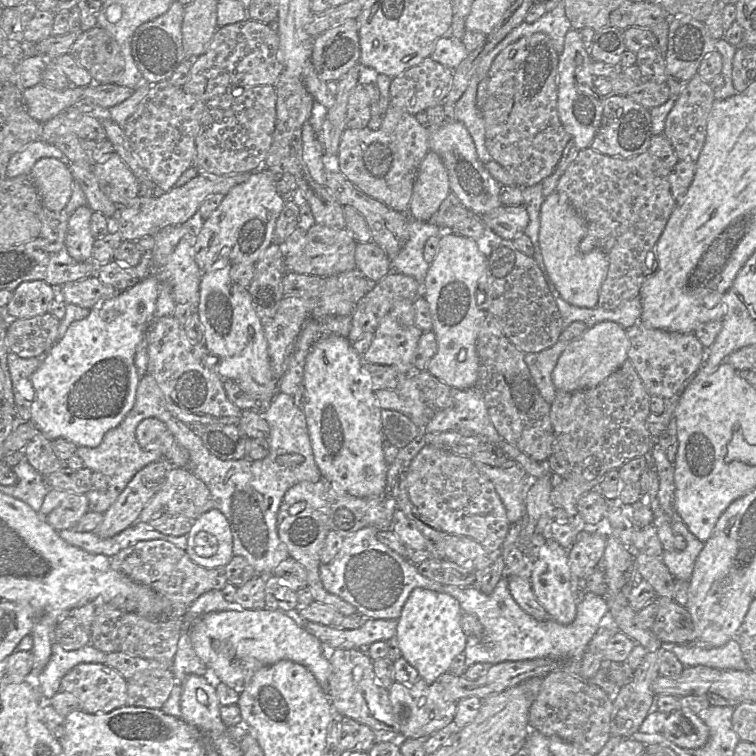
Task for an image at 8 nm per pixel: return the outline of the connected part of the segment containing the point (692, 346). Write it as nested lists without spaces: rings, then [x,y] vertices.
[[[641,321],[626,329],[626,332],[630,342],[628,360],[633,364],[649,395],[661,397],[666,401],[679,397],[707,356],[707,350],[694,332],[678,333],[652,329]]]

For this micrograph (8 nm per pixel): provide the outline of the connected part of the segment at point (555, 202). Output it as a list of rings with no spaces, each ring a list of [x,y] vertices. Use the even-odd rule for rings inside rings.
[[[554,191],[545,198],[540,211],[539,244],[547,274],[567,303],[581,308],[596,308],[599,290],[607,276],[609,260],[599,248],[588,253],[581,252],[580,242],[586,234],[584,219],[564,195]]]

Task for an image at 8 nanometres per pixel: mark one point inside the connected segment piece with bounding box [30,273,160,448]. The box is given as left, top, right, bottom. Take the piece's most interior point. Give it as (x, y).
(87, 384)

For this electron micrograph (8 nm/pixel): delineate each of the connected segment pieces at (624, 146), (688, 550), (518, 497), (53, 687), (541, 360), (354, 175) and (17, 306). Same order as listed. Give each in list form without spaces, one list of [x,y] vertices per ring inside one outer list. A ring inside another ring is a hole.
[[[613,93],[603,98],[601,122],[590,148],[612,157],[631,158],[648,150],[651,136],[649,109],[626,95]]]
[[[678,517],[671,522],[671,528],[675,534],[680,534],[684,537],[687,545],[683,551],[663,551],[662,560],[674,579],[689,581],[696,559],[702,551],[704,543],[697,539]]]
[[[474,462],[474,464],[493,484],[506,509],[510,524],[521,521],[525,514],[526,494],[534,479],[530,478],[519,464],[506,469],[482,462]]]
[[[53,642],[51,647],[51,656],[47,665],[39,672],[38,676],[32,677],[32,684],[39,689],[43,699],[49,700],[58,691],[60,691],[60,683],[62,678],[76,665],[80,663],[106,663],[107,654],[103,651],[96,649],[93,645],[88,644],[80,649],[73,651],[64,650],[57,642]]]
[[[558,340],[552,347],[537,353],[525,353],[524,360],[543,399],[551,405],[556,388],[552,382],[552,372],[560,355],[570,342]]]
[[[390,104],[379,130],[371,130],[368,126],[345,129],[337,155],[339,171],[366,195],[383,202],[393,210],[408,214],[418,169],[430,151],[429,135],[429,127],[422,126],[416,116]]]
[[[43,280],[20,284],[5,306],[6,314],[15,319],[27,319],[48,312],[50,303],[57,297],[57,290]]]

